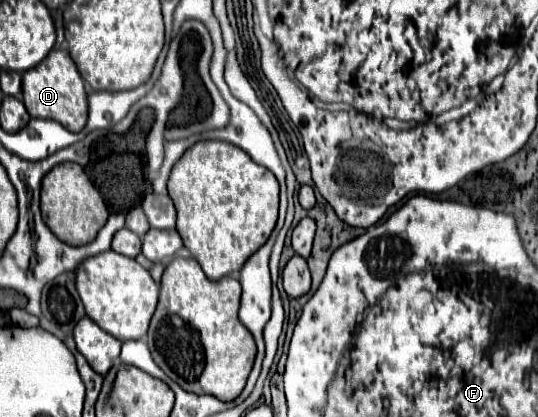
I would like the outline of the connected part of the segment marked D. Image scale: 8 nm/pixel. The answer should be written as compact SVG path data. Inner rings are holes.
M53 49L35 69L23 73L23 103L31 117L53 119L65 129L79 133L87 123L87 93L69 51Z

